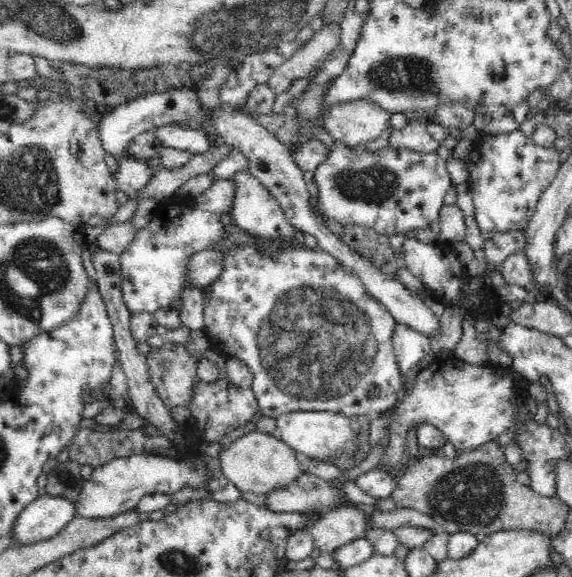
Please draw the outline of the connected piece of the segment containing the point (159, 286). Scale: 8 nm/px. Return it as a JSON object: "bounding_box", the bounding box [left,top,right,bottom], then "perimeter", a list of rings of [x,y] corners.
{"bounding_box":[118,178,236,316],"perimeter":[[[219,178],[207,191],[194,198],[172,199],[166,203],[161,202],[160,206],[154,211],[153,221],[149,225],[139,229],[131,245],[118,255],[121,263],[122,277],[122,301],[131,316],[147,311],[155,314],[163,307],[172,308],[177,297],[181,297],[185,291],[185,281],[187,281],[187,269],[189,261],[200,252],[208,248],[218,248],[224,234],[224,225],[221,223],[221,215],[229,214],[234,207],[236,197],[236,182],[231,178]]]}

